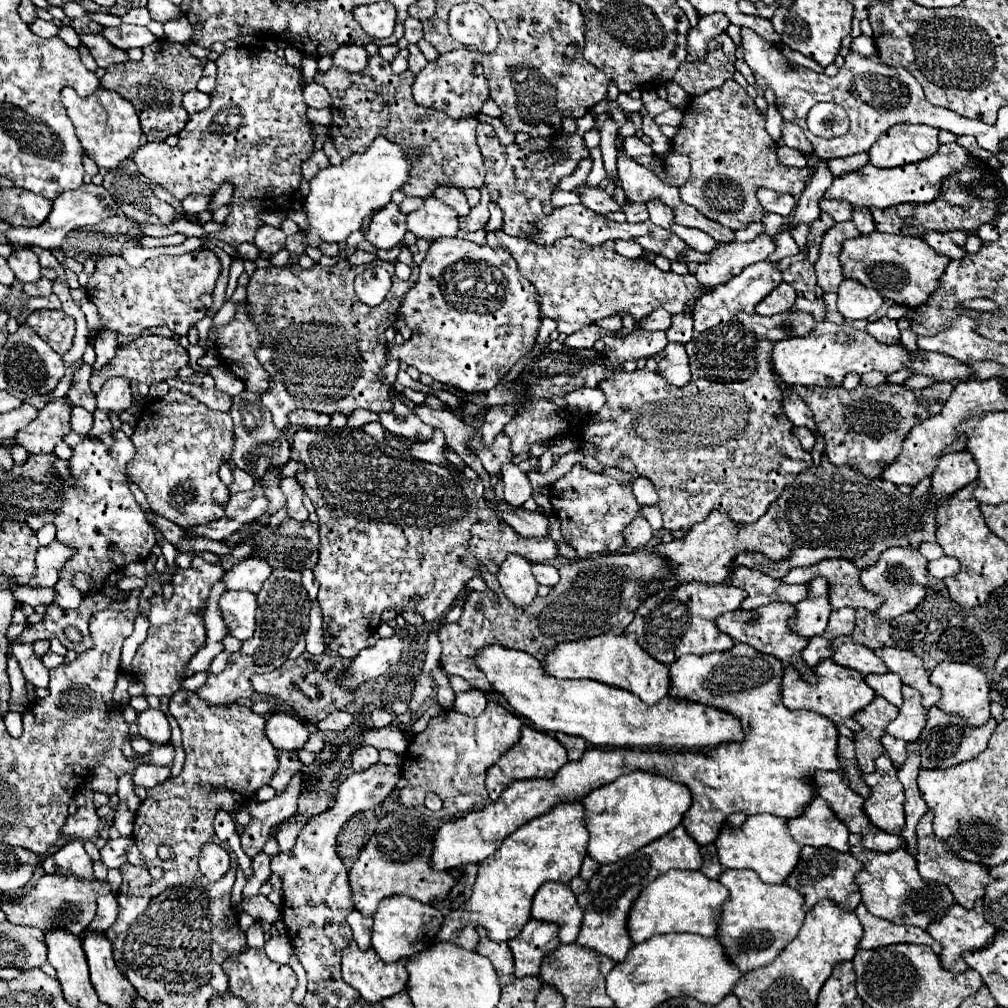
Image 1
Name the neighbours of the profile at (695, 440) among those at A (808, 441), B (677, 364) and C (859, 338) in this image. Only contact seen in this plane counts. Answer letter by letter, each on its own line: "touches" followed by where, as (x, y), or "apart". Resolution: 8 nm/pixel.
A: touches (795, 435)
B: touches (671, 382)
C: touches (772, 367)

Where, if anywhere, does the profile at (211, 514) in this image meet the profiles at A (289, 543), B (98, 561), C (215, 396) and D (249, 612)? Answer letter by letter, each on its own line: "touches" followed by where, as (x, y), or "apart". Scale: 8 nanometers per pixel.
A: apart
B: touches (133, 455)
C: touches (198, 400)
D: apart

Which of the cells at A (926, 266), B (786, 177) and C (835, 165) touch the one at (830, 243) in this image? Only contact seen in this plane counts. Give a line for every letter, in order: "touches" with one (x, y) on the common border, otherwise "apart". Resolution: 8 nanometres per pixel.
A: touches (839, 253)
B: apart
C: apart

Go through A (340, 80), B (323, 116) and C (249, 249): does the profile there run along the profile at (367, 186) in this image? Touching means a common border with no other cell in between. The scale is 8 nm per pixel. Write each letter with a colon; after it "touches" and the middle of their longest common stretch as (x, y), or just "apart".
A: touches (400, 149)
B: apart
C: apart

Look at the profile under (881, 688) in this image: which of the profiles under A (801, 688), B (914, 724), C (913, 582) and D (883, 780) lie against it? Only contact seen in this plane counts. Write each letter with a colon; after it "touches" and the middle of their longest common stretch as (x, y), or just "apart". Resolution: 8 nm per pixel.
A: touches (868, 686)
B: touches (901, 696)
C: apart
D: apart

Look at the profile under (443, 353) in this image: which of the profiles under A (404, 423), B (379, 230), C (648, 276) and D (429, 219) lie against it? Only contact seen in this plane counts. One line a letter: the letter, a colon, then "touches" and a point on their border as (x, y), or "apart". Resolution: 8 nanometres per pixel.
A: apart
B: apart
C: touches (520, 273)
D: touches (442, 237)

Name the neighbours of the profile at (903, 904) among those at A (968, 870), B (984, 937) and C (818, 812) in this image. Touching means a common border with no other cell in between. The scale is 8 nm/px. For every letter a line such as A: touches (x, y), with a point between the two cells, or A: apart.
A: touches (934, 880)
B: touches (938, 916)
C: touches (848, 843)

